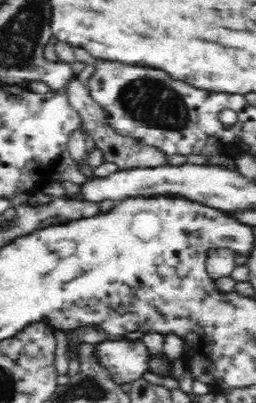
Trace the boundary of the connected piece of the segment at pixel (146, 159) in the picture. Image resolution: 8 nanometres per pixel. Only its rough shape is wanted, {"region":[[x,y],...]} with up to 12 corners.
{"region":[[74,75],[65,86],[80,126],[103,162],[121,170],[161,166],[164,152],[108,125],[105,111]]}

